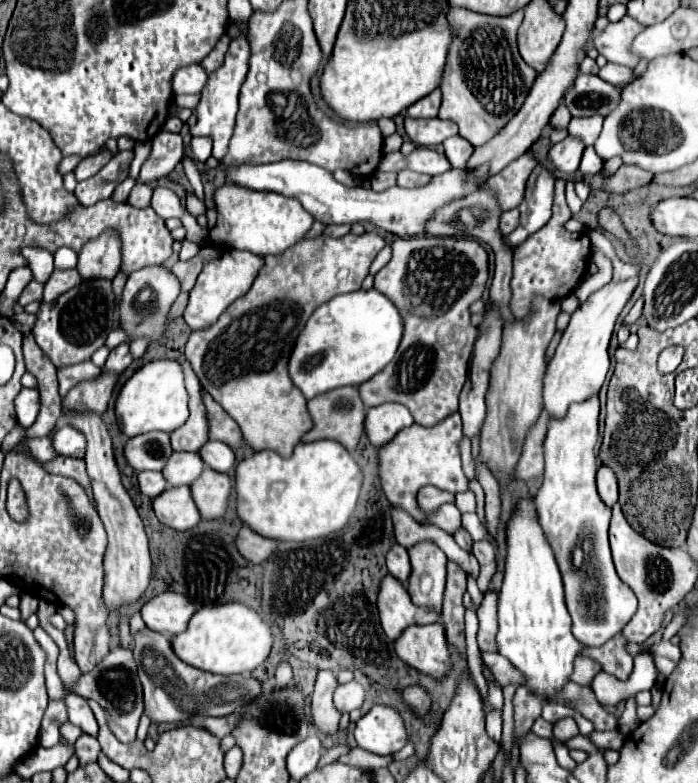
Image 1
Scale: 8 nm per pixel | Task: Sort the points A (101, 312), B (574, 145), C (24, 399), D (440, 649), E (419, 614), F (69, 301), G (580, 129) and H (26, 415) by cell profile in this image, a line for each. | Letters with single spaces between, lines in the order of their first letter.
A F
B
C H
D
E
G

